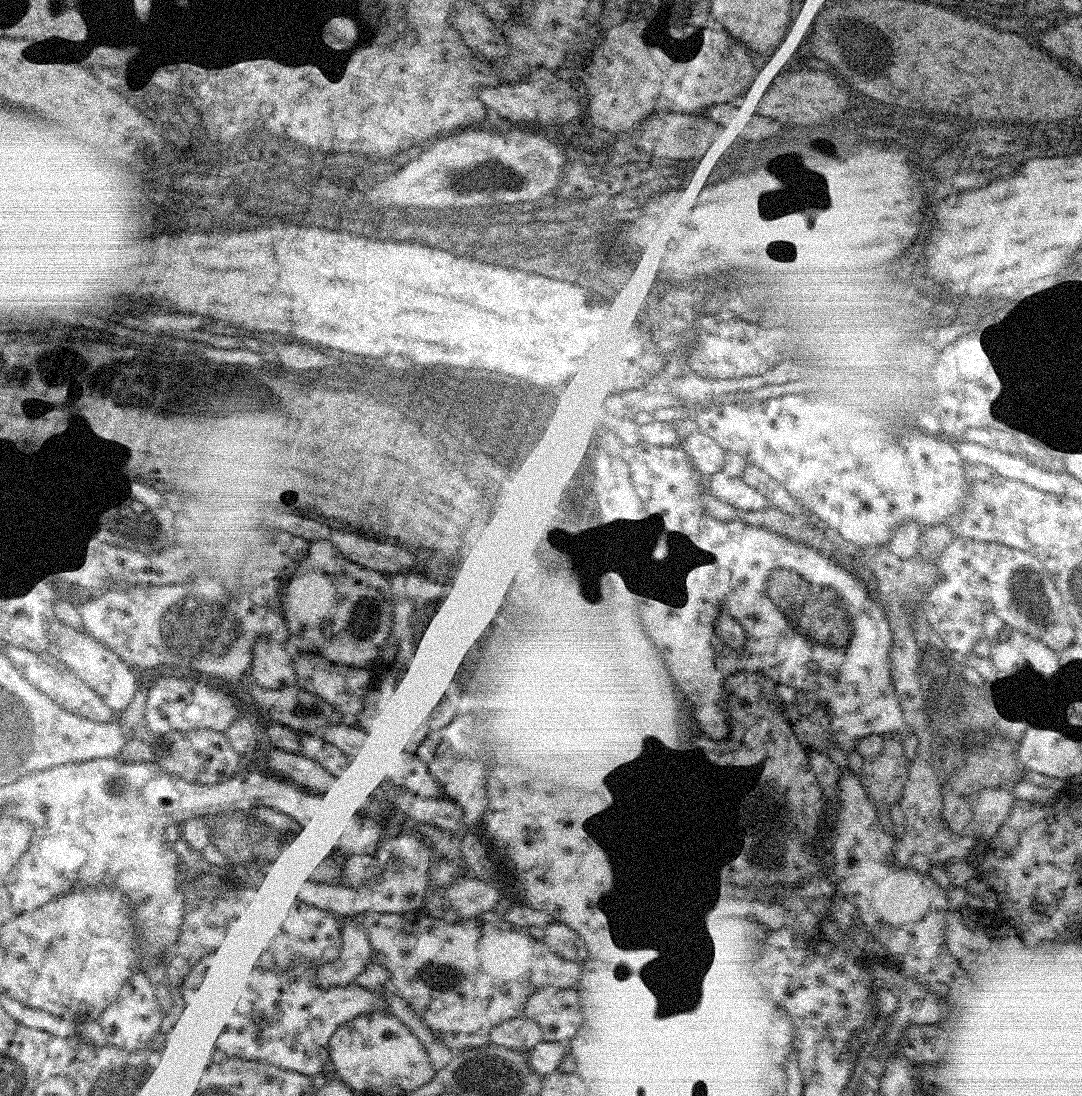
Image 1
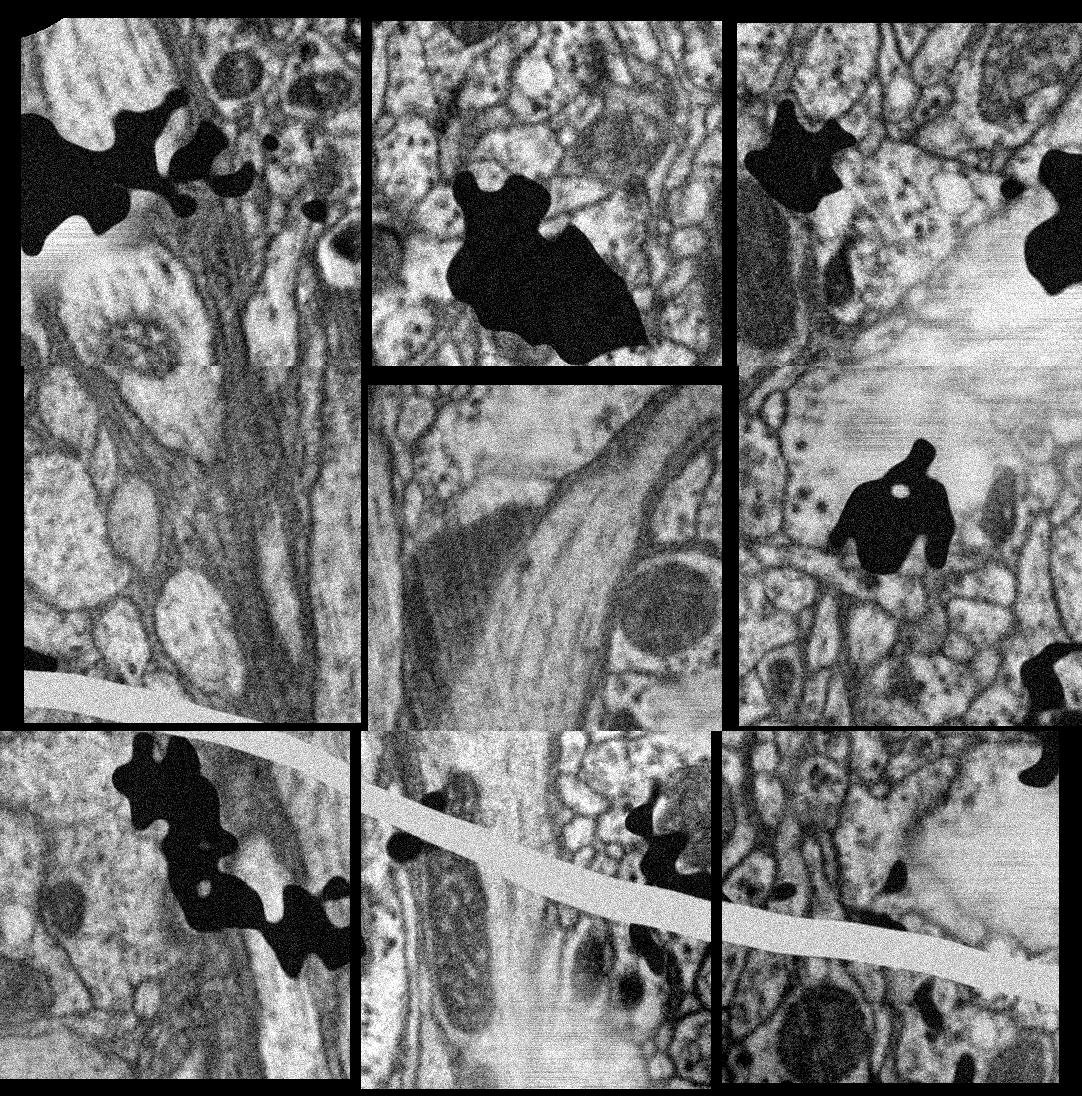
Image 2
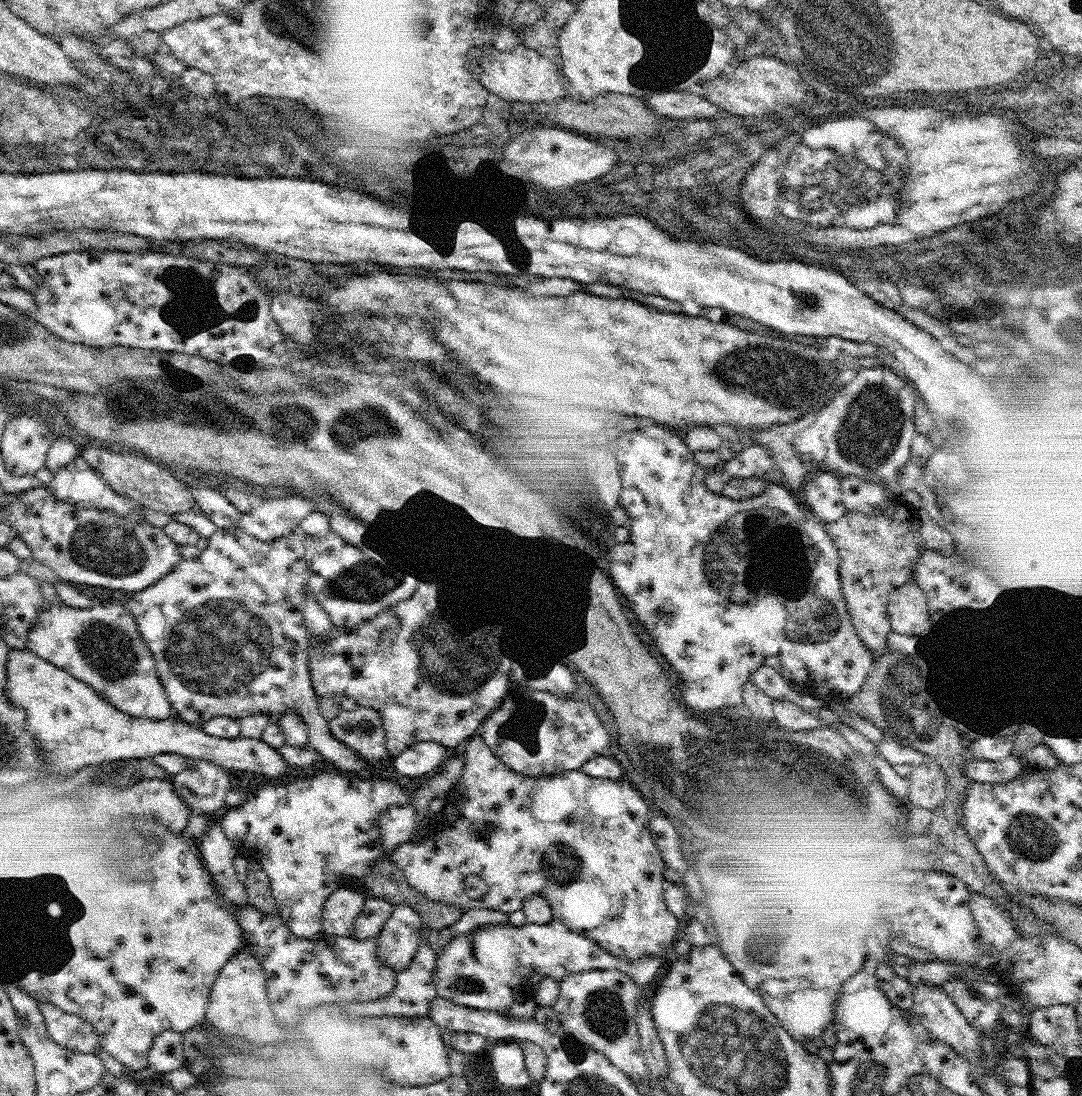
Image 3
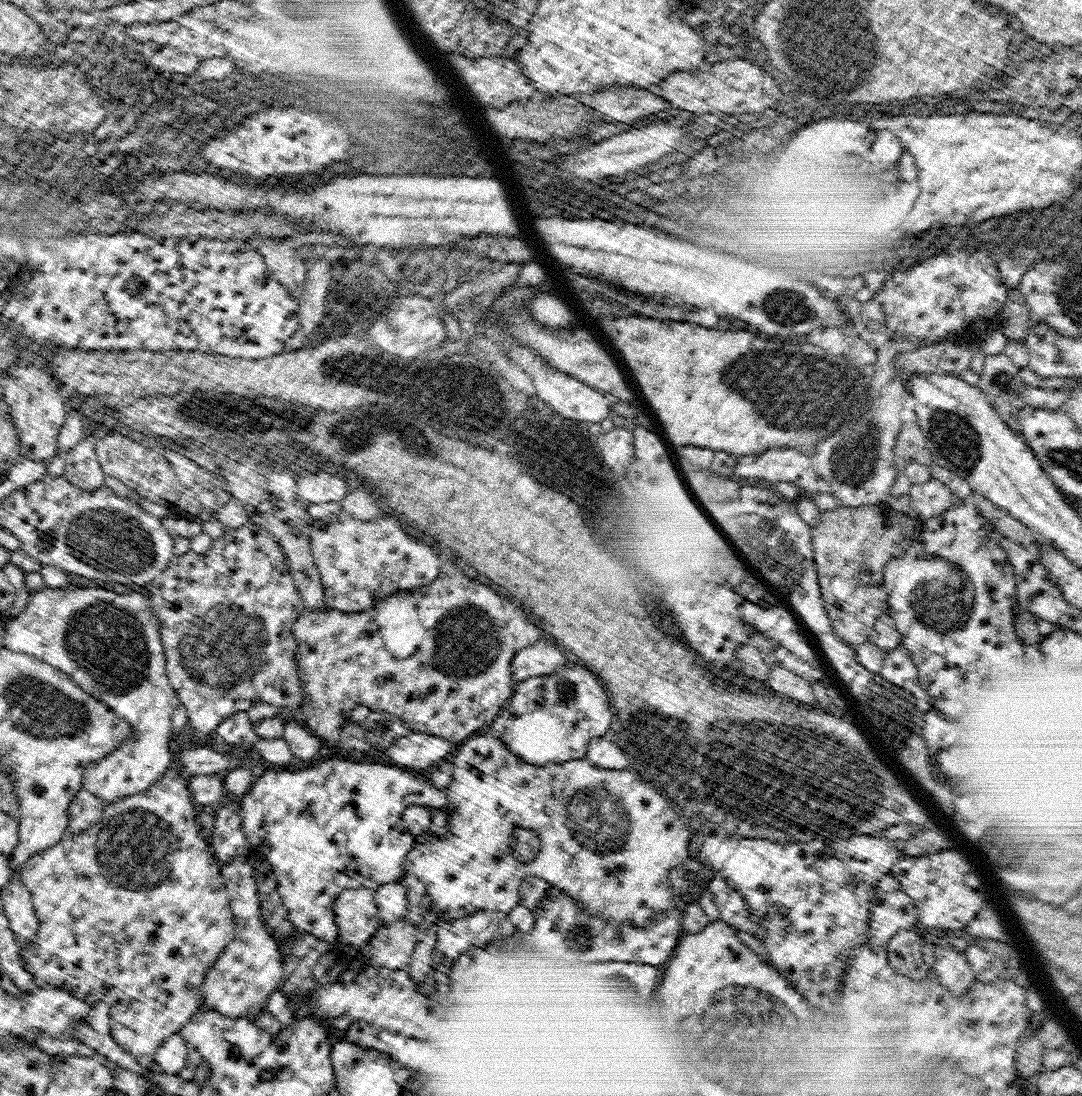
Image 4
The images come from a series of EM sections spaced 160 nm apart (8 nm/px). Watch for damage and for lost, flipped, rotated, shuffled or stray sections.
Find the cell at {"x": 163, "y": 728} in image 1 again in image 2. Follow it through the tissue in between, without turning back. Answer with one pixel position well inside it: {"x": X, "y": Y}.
{"x": 767, "y": 788}

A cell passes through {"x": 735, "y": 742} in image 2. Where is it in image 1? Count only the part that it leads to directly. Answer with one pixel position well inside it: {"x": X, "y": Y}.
{"x": 272, "y": 667}

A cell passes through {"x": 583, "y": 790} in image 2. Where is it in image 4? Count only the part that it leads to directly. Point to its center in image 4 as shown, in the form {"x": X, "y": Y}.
{"x": 314, "y": 488}

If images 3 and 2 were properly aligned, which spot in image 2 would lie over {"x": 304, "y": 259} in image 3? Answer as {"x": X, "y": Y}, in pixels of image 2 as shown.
{"x": 296, "y": 844}

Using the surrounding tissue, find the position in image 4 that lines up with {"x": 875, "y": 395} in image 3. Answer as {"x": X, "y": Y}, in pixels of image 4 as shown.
{"x": 863, "y": 403}

